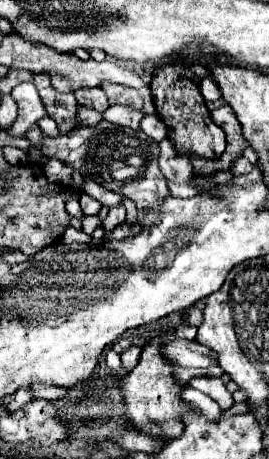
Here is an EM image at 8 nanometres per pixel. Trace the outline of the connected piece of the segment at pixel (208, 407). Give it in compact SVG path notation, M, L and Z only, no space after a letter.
M186 386L181 394L181 398L185 402L198 407L208 420L217 421L220 418L221 409L218 404L202 392Z

